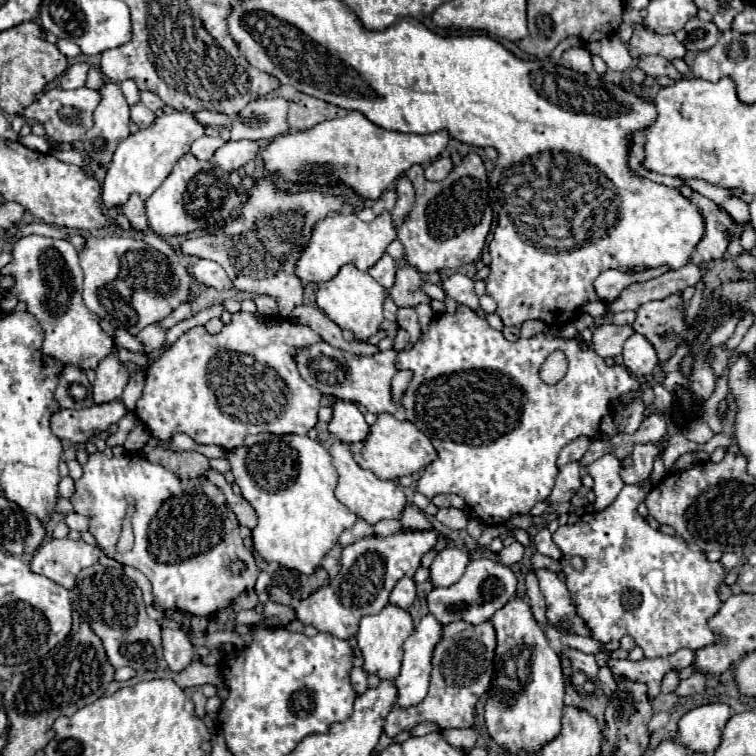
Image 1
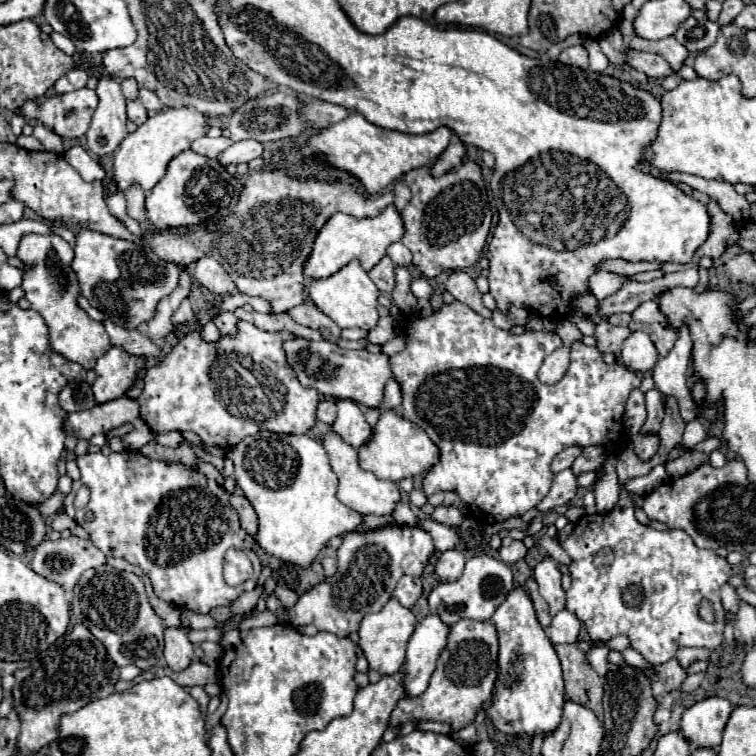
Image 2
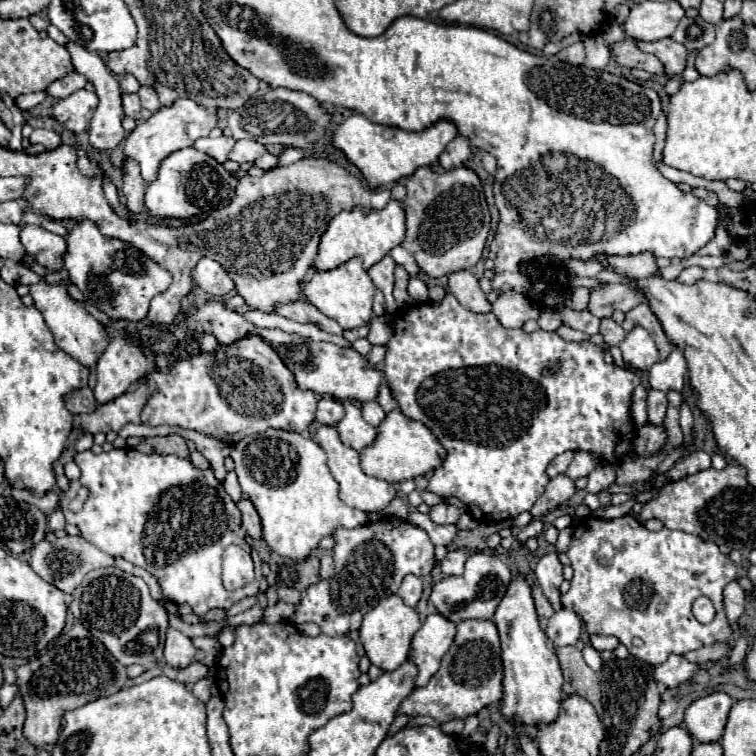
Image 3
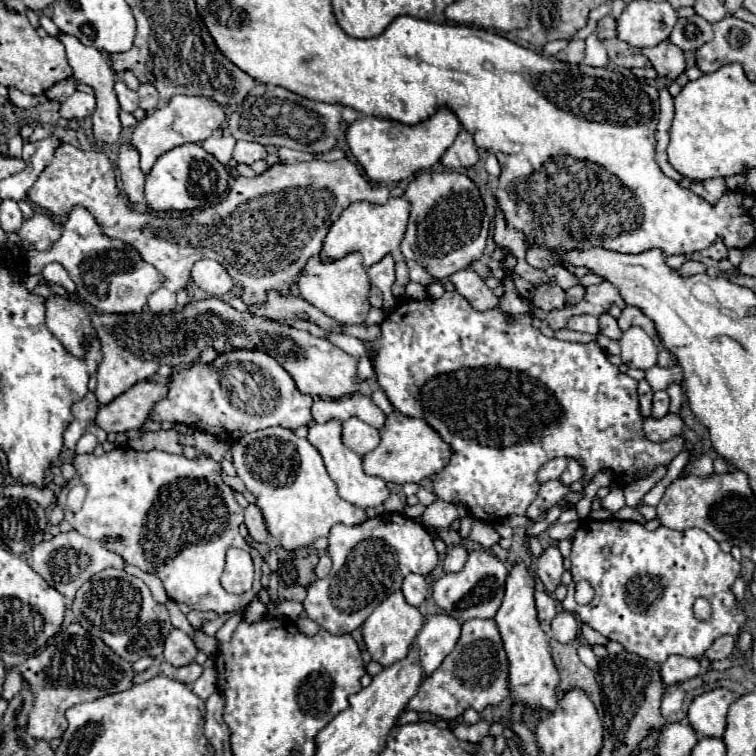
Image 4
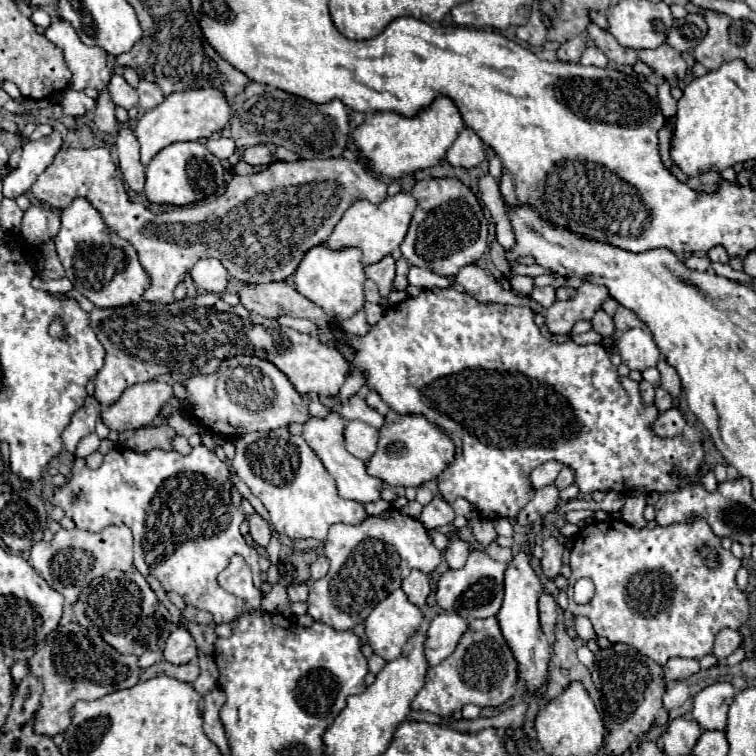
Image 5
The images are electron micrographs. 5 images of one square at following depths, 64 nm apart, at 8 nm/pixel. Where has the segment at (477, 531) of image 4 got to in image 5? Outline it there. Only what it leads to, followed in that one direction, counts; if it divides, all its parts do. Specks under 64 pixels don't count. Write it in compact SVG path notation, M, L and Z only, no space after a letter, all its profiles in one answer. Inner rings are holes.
M474 518L470 524L472 524L472 534L474 534L474 538L476 538L482 546L488 546L488 544L492 544L492 542L498 538L492 520Z

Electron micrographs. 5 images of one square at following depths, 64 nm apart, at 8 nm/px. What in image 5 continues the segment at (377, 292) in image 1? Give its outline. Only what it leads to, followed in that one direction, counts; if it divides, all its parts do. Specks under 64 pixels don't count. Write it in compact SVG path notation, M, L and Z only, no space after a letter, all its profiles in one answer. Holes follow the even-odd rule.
M320 244L312 248L304 260L300 262L300 268L294 274L296 290L306 296L310 302L320 306L328 316L336 320L348 320L358 310L364 308L364 266L360 262L362 252L358 248L344 248L344 250L330 250L326 244Z

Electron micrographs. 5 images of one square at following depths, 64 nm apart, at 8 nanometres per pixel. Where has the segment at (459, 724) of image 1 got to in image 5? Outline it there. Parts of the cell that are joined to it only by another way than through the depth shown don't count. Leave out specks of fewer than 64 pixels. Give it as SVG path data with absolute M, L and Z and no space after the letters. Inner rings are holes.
M494 616L486 620L470 620L464 636L460 638L456 650L438 666L428 668L426 682L422 690L412 700L412 710L426 710L438 716L452 716L456 710L462 710L466 704L484 706L502 706L508 698L514 696L518 688L516 660L504 642L498 620Z

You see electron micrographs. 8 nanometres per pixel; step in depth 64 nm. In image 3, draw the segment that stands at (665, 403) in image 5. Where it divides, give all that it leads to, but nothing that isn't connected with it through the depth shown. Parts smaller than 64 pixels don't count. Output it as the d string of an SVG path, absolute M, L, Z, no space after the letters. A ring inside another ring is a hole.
M648 390L648 424L662 424L664 416L666 416L666 394L658 392L658 390Z

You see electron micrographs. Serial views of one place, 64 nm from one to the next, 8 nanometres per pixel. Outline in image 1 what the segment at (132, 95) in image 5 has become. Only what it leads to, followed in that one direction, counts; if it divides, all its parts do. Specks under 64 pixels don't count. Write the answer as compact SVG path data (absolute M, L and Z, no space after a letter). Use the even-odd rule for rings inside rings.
M138 102L138 104L134 104L134 106L130 108L130 118L132 118L140 128L148 128L148 126L152 126L152 124L154 124L156 114L154 114L152 110L144 108L144 104L142 104L142 102Z

